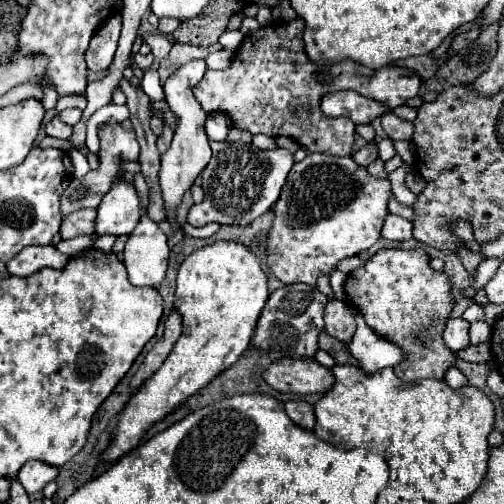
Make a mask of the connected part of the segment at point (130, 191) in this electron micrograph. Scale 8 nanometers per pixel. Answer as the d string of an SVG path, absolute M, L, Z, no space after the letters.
M116 176L116 184L104 194L100 206L98 206L98 218L96 218L96 234L130 234L138 220L142 218L140 198L132 182L126 182L124 176Z

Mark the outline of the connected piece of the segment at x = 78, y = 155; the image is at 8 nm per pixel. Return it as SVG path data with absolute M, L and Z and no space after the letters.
M70 150L70 158L72 158L73 176L81 178L87 174L87 169L90 169L86 154L82 154L80 150Z

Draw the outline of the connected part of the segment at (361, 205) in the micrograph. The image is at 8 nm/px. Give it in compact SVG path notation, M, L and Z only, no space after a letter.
M308 154L304 160L292 166L280 200L272 206L274 222L266 240L266 264L270 272L284 284L302 282L308 286L316 286L320 274L330 274L340 260L358 256L380 238L382 222L388 214L388 198L390 182L370 176L366 168L356 164L352 158Z

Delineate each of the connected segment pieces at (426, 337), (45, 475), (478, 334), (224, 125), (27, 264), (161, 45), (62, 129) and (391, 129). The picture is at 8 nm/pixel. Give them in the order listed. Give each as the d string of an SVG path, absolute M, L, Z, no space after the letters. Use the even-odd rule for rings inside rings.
M380 250L366 266L348 274L344 302L362 314L378 336L404 352L406 358L394 366L402 382L420 378L444 380L446 370L456 362L456 354L442 342L442 330L454 306L450 288L450 278L430 268L430 256L424 250Z
M28 460L28 464L24 464L18 472L18 480L28 494L36 494L44 490L44 486L56 480L56 476L58 476L58 470L40 460Z
M473 322L469 329L470 344L478 345L488 341L491 337L492 327L484 322Z
M214 112L214 114L206 116L204 128L206 128L206 134L210 140L226 140L232 124L230 124L228 116L224 116L222 112Z
M28 246L6 264L6 270L10 276L30 276L42 268L60 270L66 266L66 262L68 256L58 252L54 246Z
M138 28L138 36L152 48L152 54L156 56L156 60L162 60L172 48L172 42L160 32L142 32L142 28Z
M54 116L54 118L44 126L44 130L46 130L46 136L54 136L54 138L62 138L62 140L68 140L70 134L72 134L72 126L64 124L64 122L60 120L60 116Z
M386 112L382 116L382 128L388 134L388 138L392 138L392 140L412 140L412 132L414 132L412 122L400 120L392 112Z

